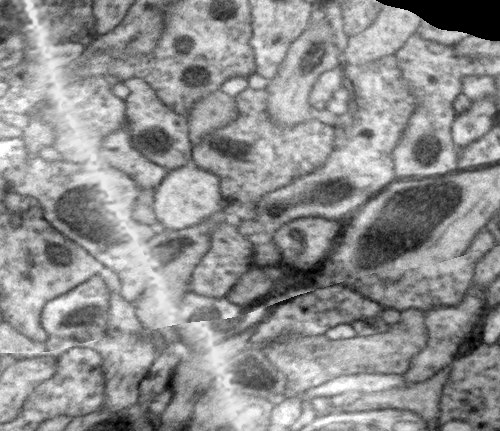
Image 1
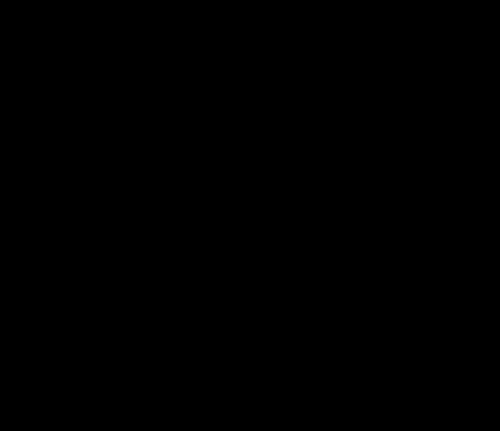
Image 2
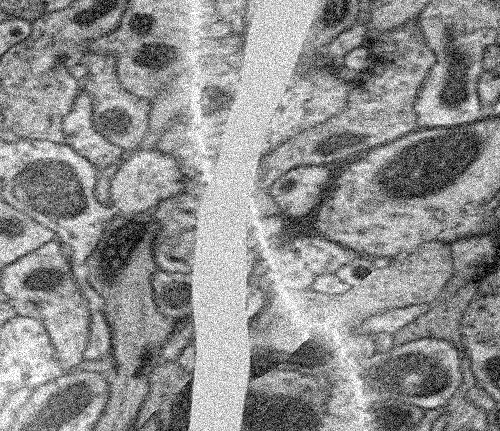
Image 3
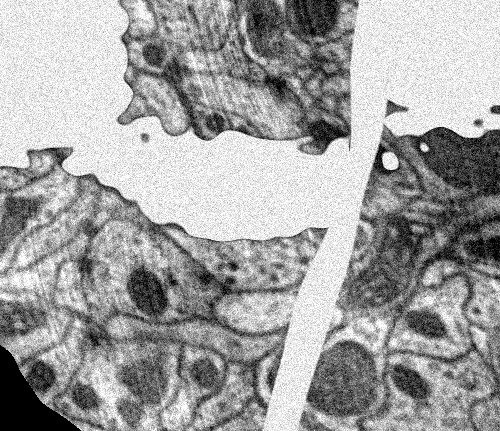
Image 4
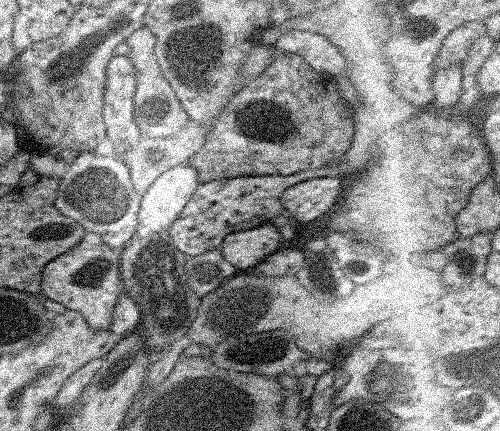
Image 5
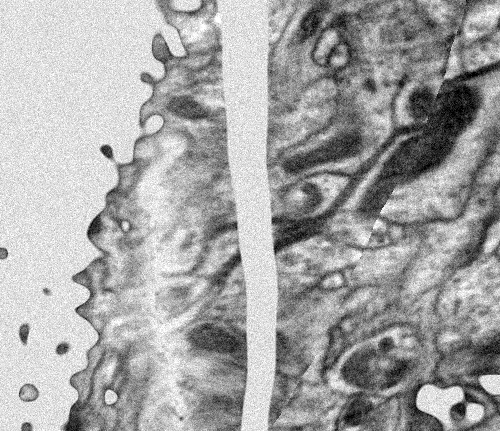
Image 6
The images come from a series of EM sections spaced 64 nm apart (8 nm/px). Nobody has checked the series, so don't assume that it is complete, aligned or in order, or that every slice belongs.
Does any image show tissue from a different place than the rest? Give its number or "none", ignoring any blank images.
none

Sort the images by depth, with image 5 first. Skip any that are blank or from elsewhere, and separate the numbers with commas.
5, 4, 3, 1, 6

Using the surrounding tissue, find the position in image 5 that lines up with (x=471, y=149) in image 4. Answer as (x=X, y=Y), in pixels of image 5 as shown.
(x=192, y=417)

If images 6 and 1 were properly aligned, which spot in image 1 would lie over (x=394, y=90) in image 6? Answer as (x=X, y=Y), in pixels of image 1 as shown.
(x=395, y=141)

